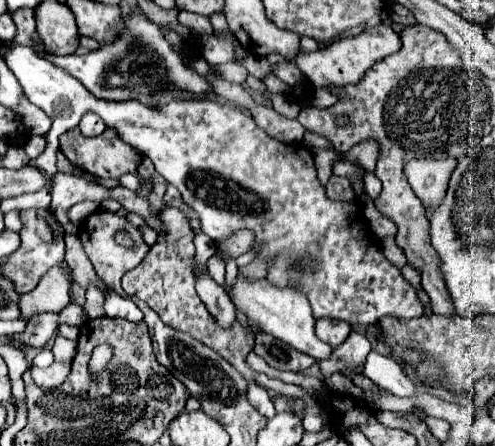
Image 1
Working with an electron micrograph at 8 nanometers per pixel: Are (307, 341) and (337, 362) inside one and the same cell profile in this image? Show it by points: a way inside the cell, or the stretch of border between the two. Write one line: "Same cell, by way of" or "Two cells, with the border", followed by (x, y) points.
Two cells, with the border (318, 362), (326, 359), (326, 357), (329, 357), (332, 354), (332, 349)

